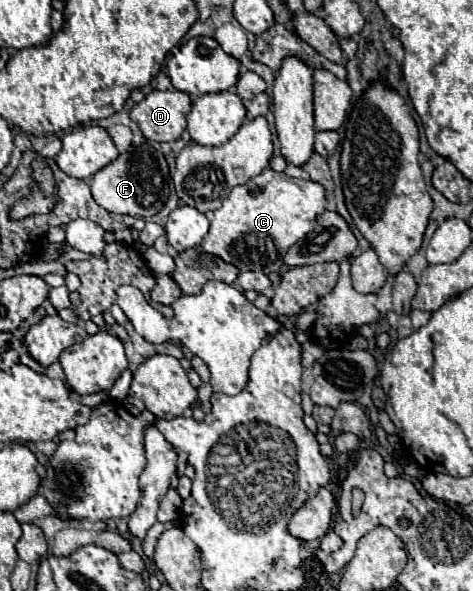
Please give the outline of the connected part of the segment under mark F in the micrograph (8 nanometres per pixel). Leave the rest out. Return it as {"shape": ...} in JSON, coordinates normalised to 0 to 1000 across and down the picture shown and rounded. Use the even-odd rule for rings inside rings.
{"shape":[[[321,244],[279,247],[271,257],[254,261],[241,274],[207,288],[195,301],[199,338],[241,362],[271,362],[283,369],[321,369],[342,355],[359,332],[359,291],[347,261]]]}

